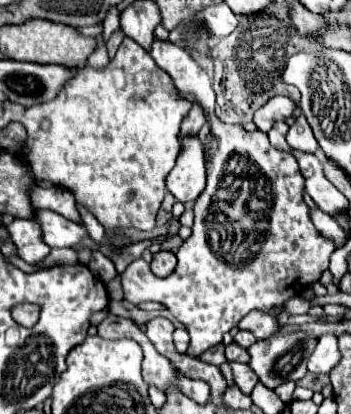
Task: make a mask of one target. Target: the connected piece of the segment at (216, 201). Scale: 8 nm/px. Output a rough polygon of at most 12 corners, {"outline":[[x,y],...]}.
{"outline":[[183,47],[149,53],[211,127],[207,187],[175,271],[121,273],[197,357],[301,293],[333,241],[295,157],[215,115]]}

